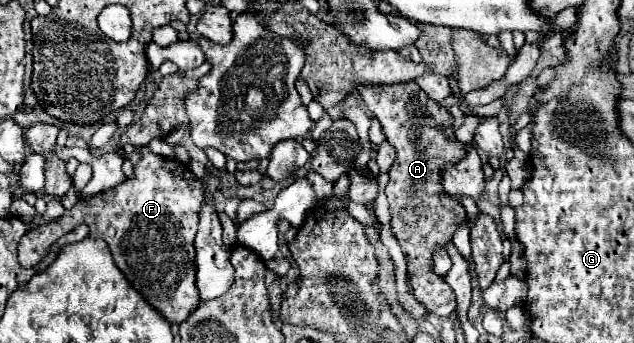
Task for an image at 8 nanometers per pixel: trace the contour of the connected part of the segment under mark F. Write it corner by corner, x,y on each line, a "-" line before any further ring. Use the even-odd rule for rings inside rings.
147,147
141,149
141,157
133,169
133,179
95,197
81,197
75,207
65,211
55,223
41,225
23,235
19,241
19,263
21,267
37,265
59,237
85,223
89,237
99,237
109,245
115,265
123,271
133,289
169,323
181,323
199,305
193,239
203,207
203,183
191,173
189,165
155,155

